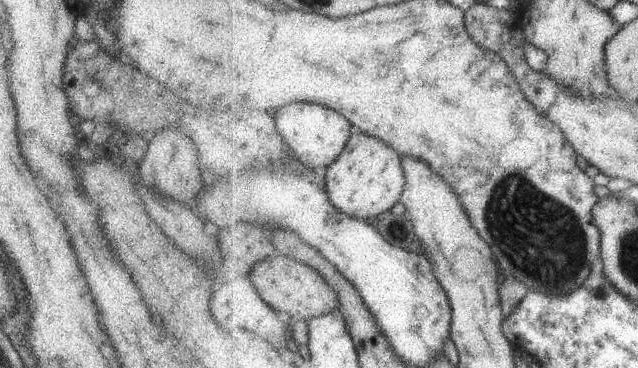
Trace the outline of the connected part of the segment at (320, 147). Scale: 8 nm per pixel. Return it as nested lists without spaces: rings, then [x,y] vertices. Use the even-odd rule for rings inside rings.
[[[292,102],[276,112],[278,130],[291,150],[292,158],[296,158],[305,167],[327,168],[338,160],[351,139],[351,120],[338,110],[310,102]]]

